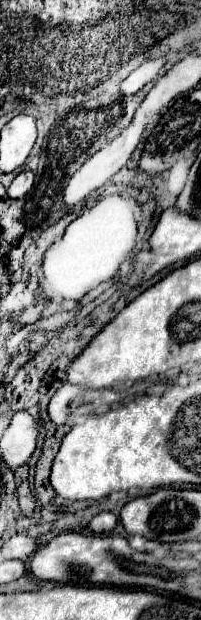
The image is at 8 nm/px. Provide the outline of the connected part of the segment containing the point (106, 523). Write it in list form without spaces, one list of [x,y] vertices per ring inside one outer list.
[[[98,513],[90,523],[88,523],[90,531],[96,535],[104,535],[110,533],[116,527],[116,515],[114,513]]]

